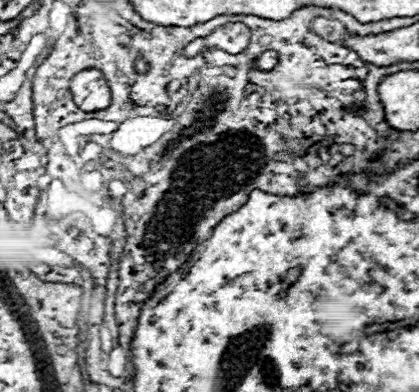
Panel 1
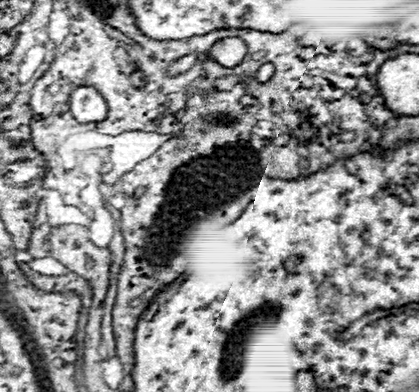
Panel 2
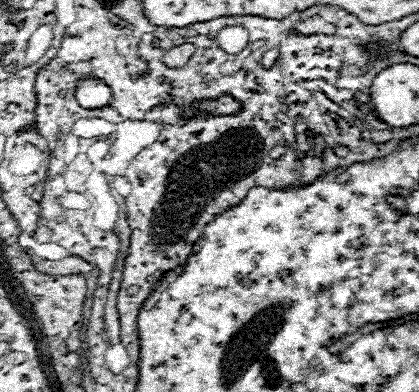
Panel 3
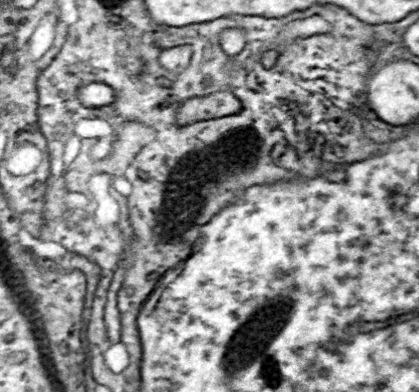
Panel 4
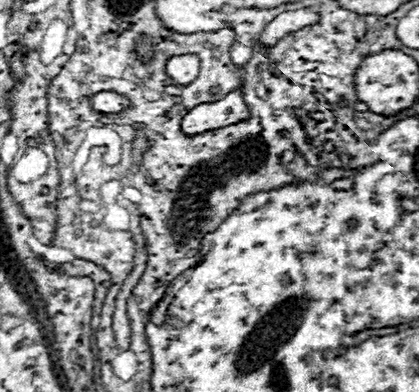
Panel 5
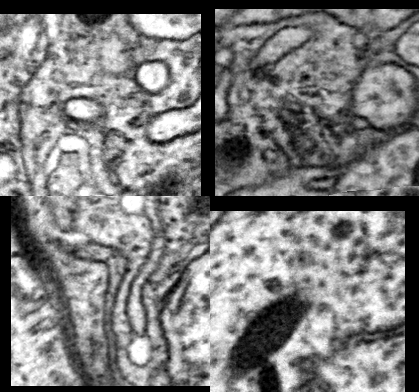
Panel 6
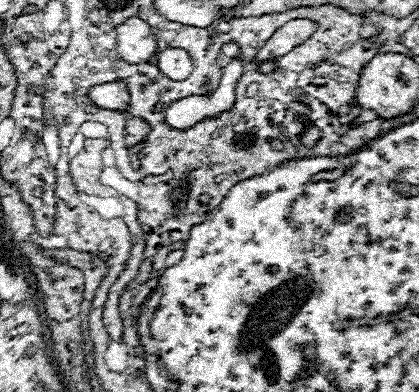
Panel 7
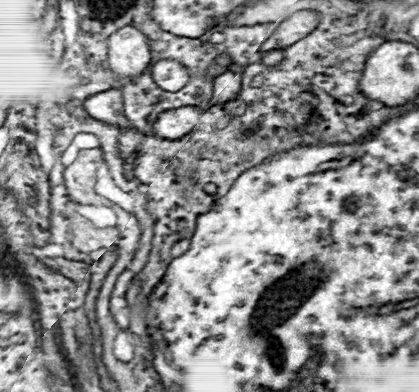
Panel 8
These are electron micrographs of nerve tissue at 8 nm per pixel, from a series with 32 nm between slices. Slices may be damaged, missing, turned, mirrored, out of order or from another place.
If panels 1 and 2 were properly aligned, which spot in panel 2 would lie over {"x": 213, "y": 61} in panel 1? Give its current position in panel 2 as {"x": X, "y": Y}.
{"x": 210, "y": 74}

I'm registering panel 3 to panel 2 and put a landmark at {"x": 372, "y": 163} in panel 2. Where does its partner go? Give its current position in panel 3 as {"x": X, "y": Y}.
{"x": 369, "y": 176}

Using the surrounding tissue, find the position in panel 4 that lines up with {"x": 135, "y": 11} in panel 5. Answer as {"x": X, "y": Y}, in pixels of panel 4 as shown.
{"x": 126, "y": 3}

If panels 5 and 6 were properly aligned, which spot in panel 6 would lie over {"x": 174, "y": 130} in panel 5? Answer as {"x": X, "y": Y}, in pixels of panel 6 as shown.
{"x": 143, "y": 136}

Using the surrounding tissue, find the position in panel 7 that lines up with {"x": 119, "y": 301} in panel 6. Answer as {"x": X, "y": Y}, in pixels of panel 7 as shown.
{"x": 95, "y": 308}

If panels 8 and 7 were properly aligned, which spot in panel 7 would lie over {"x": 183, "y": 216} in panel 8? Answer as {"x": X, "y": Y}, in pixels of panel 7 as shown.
{"x": 176, "y": 226}

